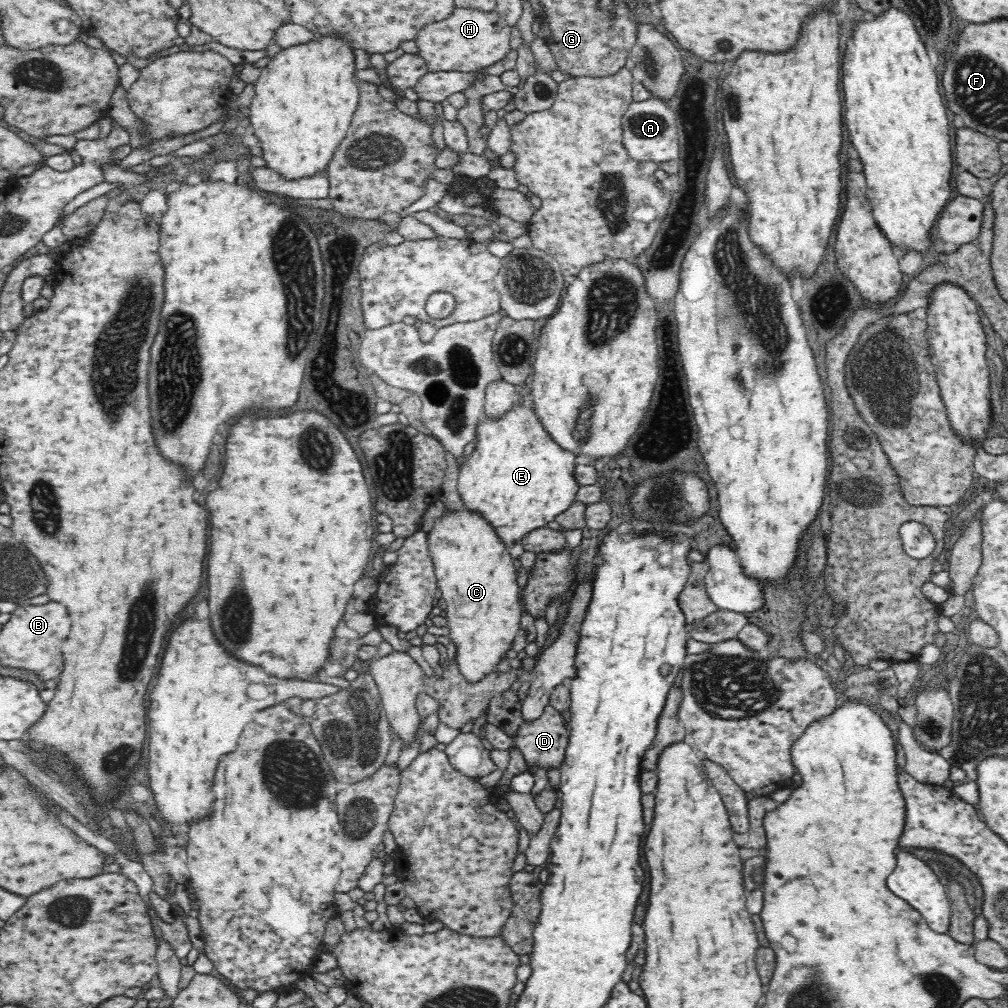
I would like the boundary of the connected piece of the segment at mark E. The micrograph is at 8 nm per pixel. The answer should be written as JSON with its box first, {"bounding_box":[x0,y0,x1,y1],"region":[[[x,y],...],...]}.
{"bounding_box":[457,400,579,545],"region":[[[523,400],[506,410],[502,416],[483,414],[476,429],[476,444],[470,457],[461,464],[457,488],[467,508],[477,510],[492,523],[501,541],[508,545],[520,541],[526,532],[546,527],[558,514],[576,501],[579,487],[574,477],[576,454],[564,450],[546,432],[531,401]]]}

